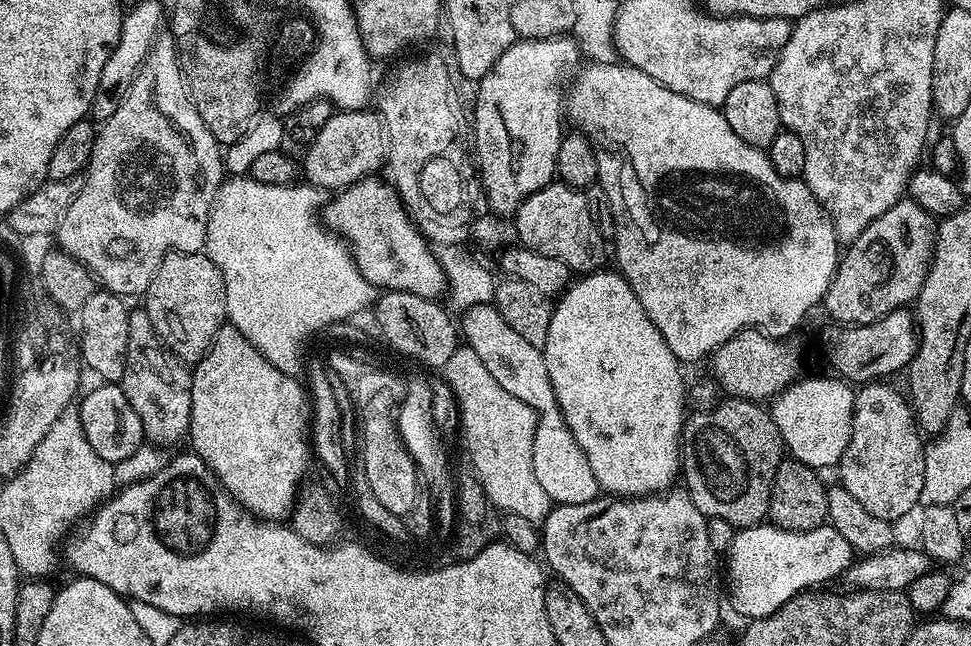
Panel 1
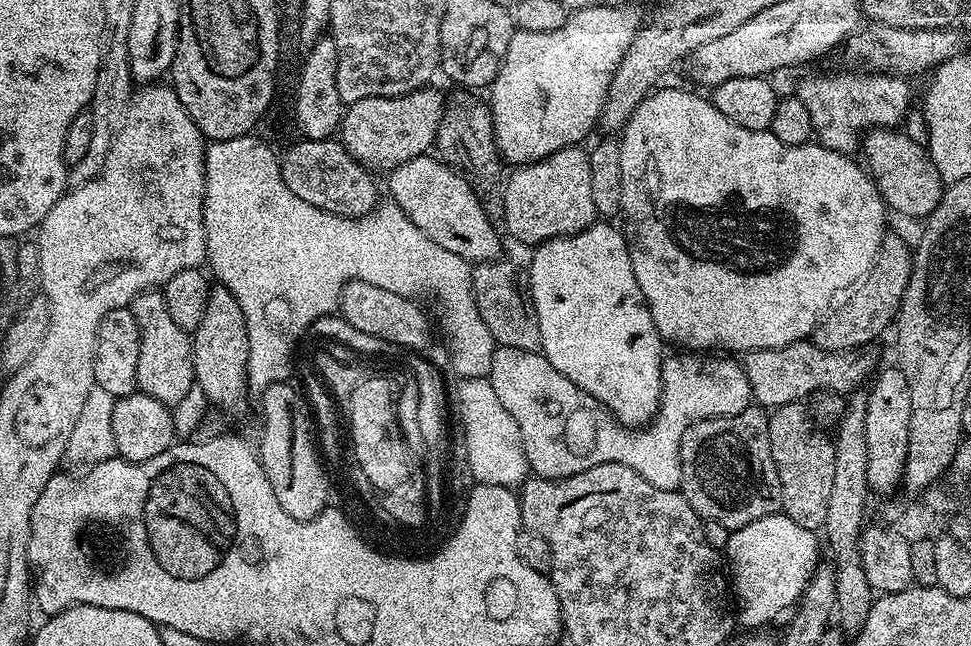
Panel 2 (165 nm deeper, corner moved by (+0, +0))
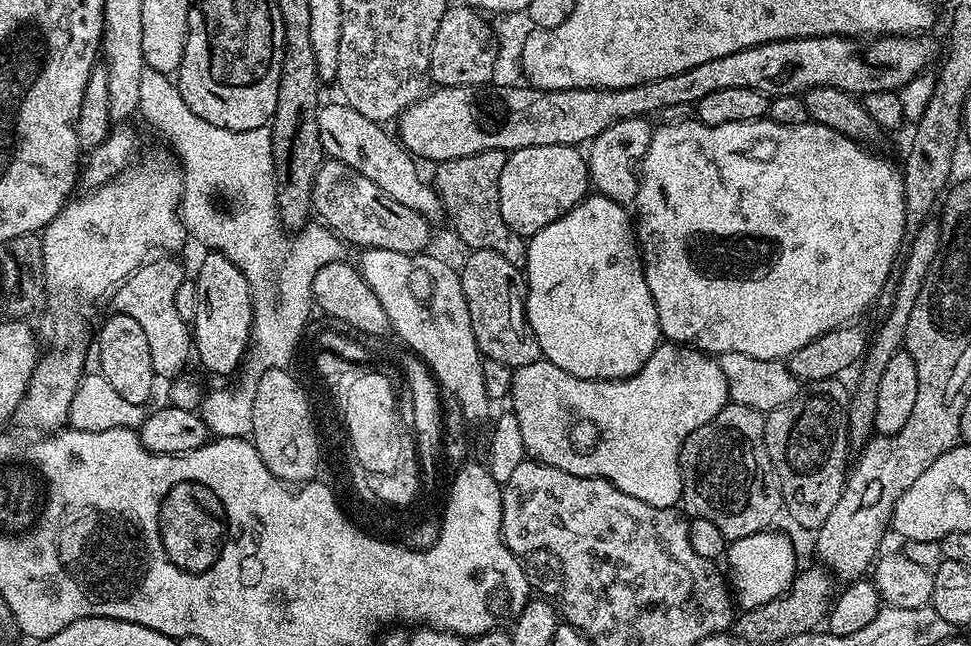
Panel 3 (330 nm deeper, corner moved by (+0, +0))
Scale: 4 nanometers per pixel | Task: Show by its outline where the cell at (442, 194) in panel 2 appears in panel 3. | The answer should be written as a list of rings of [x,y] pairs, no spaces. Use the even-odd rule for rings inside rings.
[[[343,102],[327,104],[325,103],[316,113],[318,134],[325,153],[331,159],[358,170],[358,174],[362,174],[362,178],[370,178],[370,182],[374,182],[374,186],[378,186],[378,190],[382,190],[387,196],[394,198],[394,202],[402,202],[402,206],[414,210],[419,216],[426,217],[430,222],[436,222],[438,218],[441,219],[442,209],[440,207],[439,194],[429,181],[419,176],[415,161],[410,159],[409,153],[404,151],[400,142],[393,136],[393,133],[391,136],[390,133],[383,132],[380,129],[383,127],[377,121],[370,118],[362,118],[362,114],[358,114],[358,110],[354,110],[349,104]]]

